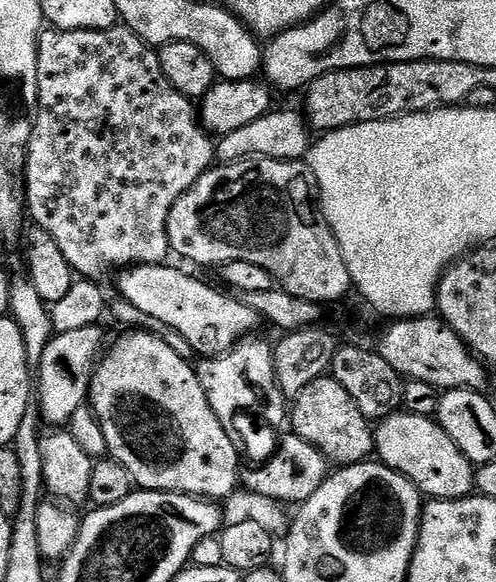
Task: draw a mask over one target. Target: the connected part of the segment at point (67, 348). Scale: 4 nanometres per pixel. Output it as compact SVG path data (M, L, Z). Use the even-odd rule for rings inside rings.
M101 326L72 329L72 333L57 333L44 349L43 359L36 368L36 402L42 410L42 418L51 428L62 429L69 424L76 409L87 406L90 393L90 379L94 376L94 368L103 354Z

